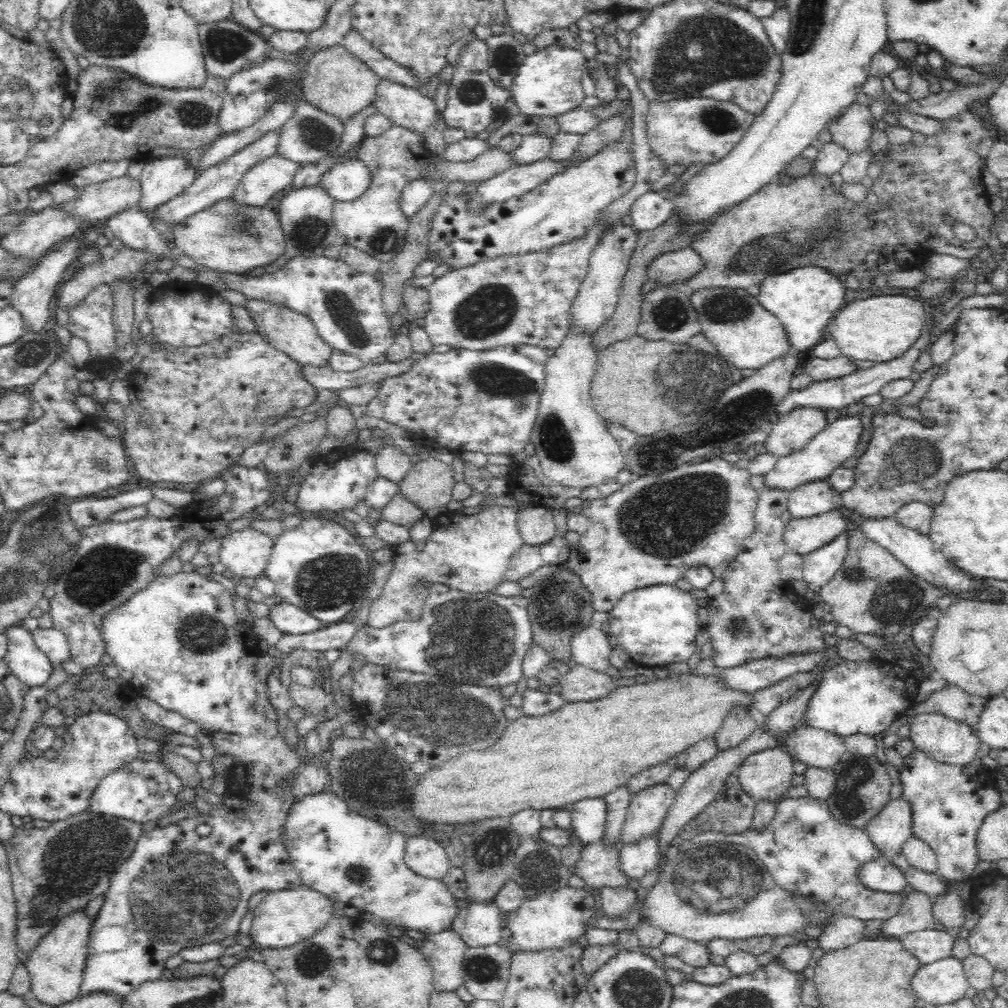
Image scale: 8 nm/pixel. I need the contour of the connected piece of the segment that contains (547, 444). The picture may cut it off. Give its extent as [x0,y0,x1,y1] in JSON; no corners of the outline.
[530,310,624,490]

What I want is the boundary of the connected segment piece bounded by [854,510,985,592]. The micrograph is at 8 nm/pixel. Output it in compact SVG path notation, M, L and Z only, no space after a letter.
M854 510L856 516L856 530L860 531L868 541L872 541L888 551L900 564L910 570L918 578L936 586L945 586L954 592L964 592L972 588L985 588L982 580L974 580L967 573L955 567L940 551L934 548L928 535L920 534L914 529L902 526L894 513L890 515L863 514L863 511Z

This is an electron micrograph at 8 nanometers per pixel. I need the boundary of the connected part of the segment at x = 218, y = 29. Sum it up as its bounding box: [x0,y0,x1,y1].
[198,18,271,79]

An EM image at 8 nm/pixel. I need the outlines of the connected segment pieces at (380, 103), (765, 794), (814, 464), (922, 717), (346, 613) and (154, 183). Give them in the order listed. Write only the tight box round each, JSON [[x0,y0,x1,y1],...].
[[373,78,440,130],[736,747,795,798],[765,414,864,491],[911,713,984,765],[264,516,372,626],[140,149,198,212]]

